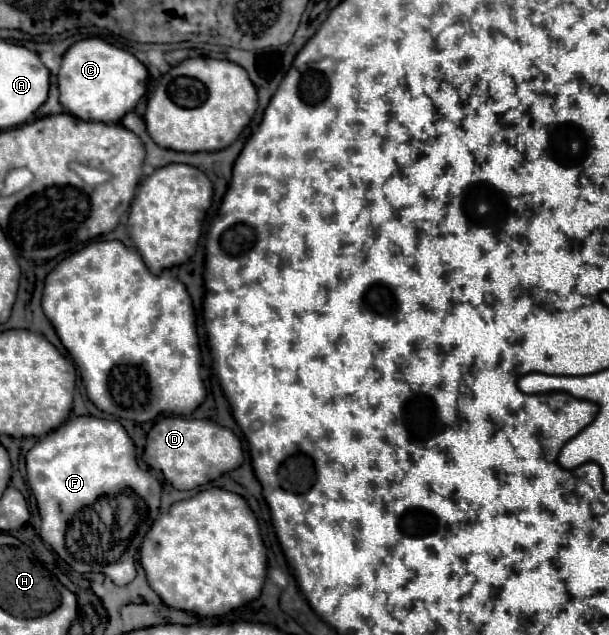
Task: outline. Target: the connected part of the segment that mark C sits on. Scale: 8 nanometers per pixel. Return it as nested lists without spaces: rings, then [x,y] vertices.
[[[98,37],[82,39],[74,43],[62,57],[62,67],[57,74],[60,103],[70,115],[78,119],[118,123],[146,93],[146,79],[148,69],[132,53]]]

